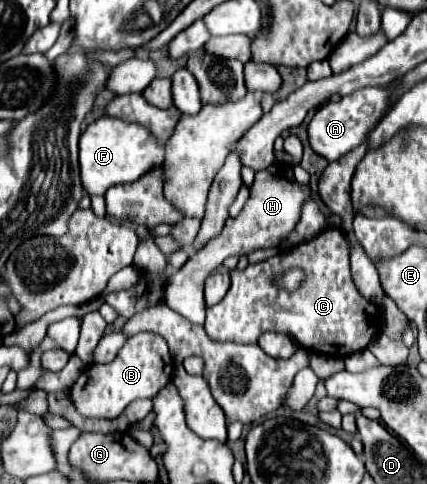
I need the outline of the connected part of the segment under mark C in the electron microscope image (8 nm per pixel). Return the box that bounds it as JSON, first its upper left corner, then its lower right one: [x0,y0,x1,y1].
[204,228,382,358]

